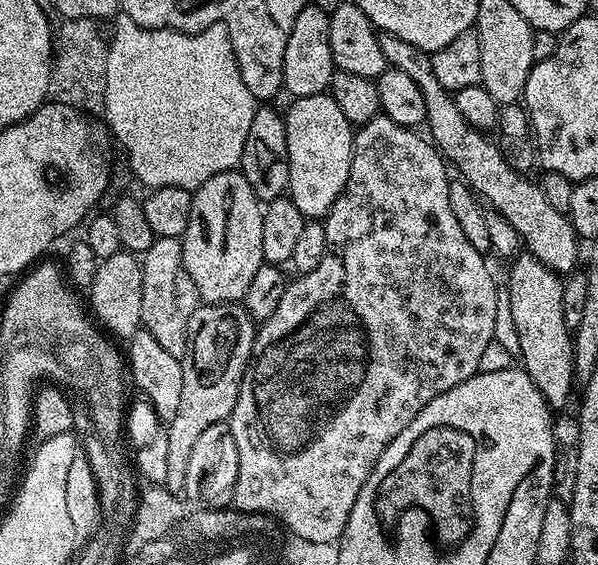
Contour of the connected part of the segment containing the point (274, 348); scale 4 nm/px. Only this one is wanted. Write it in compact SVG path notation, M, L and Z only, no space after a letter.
M382 116L358 127L354 136L349 180L345 180L341 196L337 196L323 222L325 256L321 256L321 264L317 264L313 272L296 277L288 285L285 296L281 296L281 304L277 304L277 312L273 312L273 316L266 318L258 327L251 359L247 361L247 370L241 380L237 404L229 419L233 440L237 440L235 451L239 461L234 509L243 510L246 514L268 514L292 535L317 544L338 543L343 537L349 512L353 512L353 504L357 504L357 496L365 480L369 480L377 460L381 460L381 452L393 444L402 430L409 428L421 408L425 408L429 400L449 392L449 388L479 373L481 355L493 341L497 311L497 282L491 279L488 259L479 254L469 240L465 240L465 232L461 232L461 224L457 224L457 216L453 216L453 208L449 204L452 179L447 178L449 166L443 155L412 127L402 126Z

